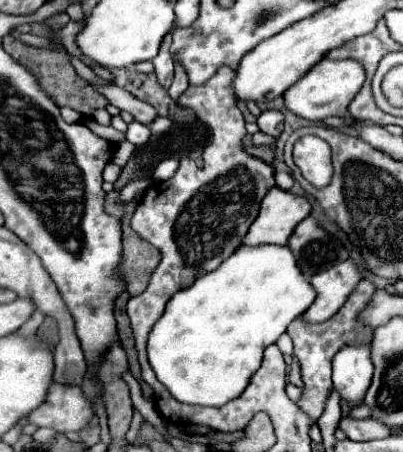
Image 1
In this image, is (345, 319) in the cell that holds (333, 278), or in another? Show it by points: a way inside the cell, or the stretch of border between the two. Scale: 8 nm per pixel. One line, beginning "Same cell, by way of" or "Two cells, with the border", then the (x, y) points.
Two cells, with the border (303, 316), (304, 320), (309, 323), (327, 321), (327, 319), (330, 319), (343, 307), (349, 295), (366, 276)

